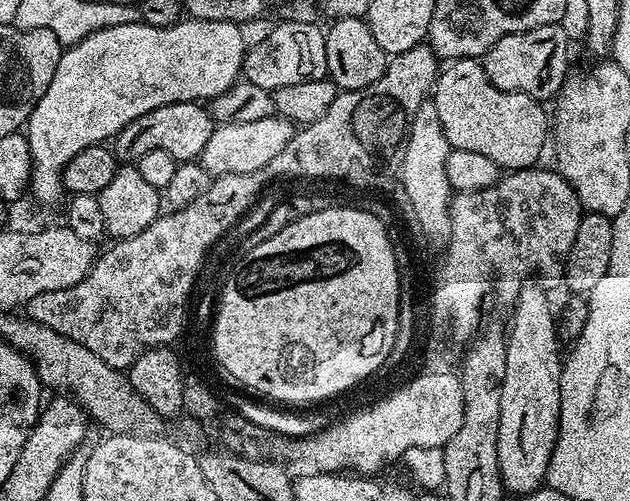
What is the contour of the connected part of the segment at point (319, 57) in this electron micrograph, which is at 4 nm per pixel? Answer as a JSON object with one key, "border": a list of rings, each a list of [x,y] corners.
{"border":[[[296,21],[280,22],[277,25],[277,28],[269,30],[268,36],[262,37],[253,48],[251,45],[245,51],[243,79],[271,93],[282,86],[325,79],[328,76],[325,29],[319,23]]]}

